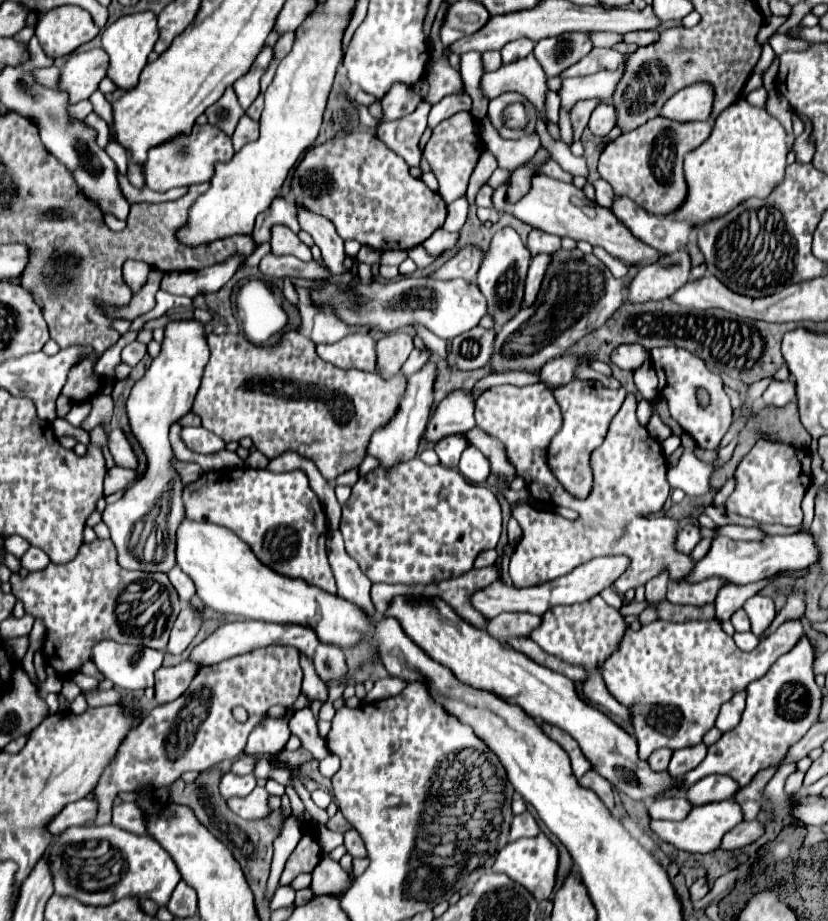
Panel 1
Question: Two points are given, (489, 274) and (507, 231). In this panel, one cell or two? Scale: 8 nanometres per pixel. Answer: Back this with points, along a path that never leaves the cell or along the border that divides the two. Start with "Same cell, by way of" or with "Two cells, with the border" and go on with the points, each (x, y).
Same cell, by way of (502, 248)

